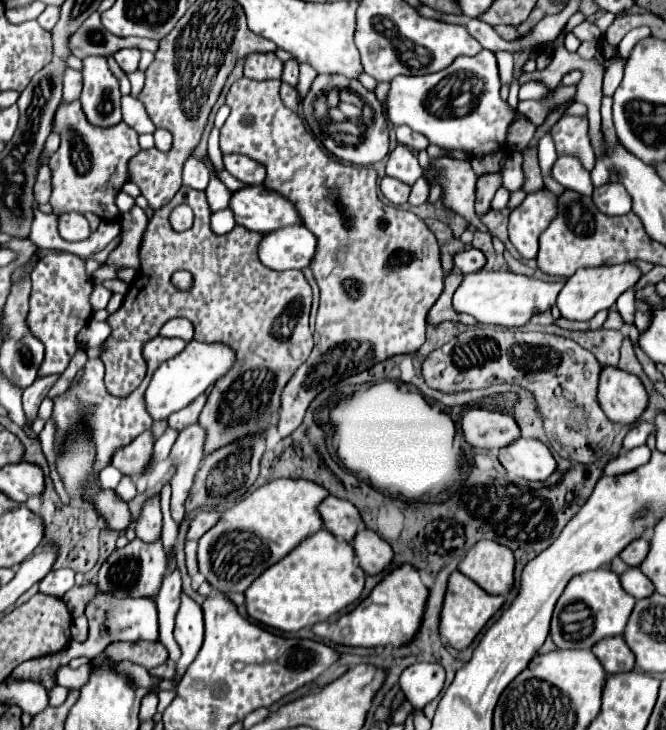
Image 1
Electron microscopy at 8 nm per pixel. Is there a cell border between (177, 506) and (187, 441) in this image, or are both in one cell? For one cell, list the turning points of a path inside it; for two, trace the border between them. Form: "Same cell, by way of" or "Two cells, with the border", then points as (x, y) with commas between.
Same cell, by way of (182, 474)

